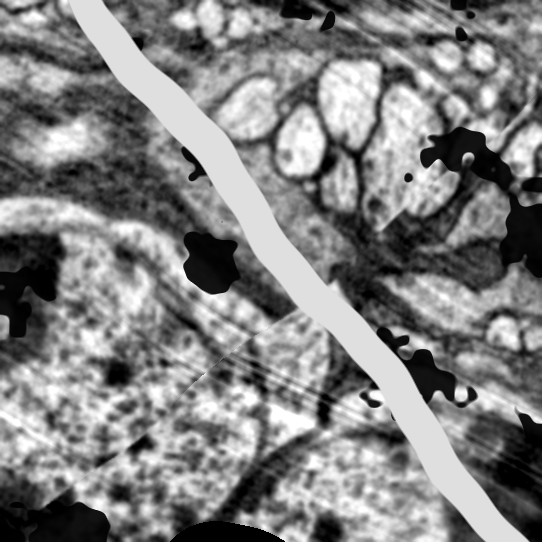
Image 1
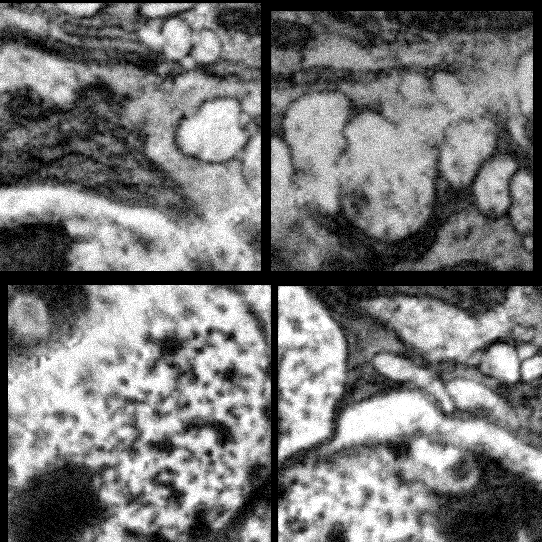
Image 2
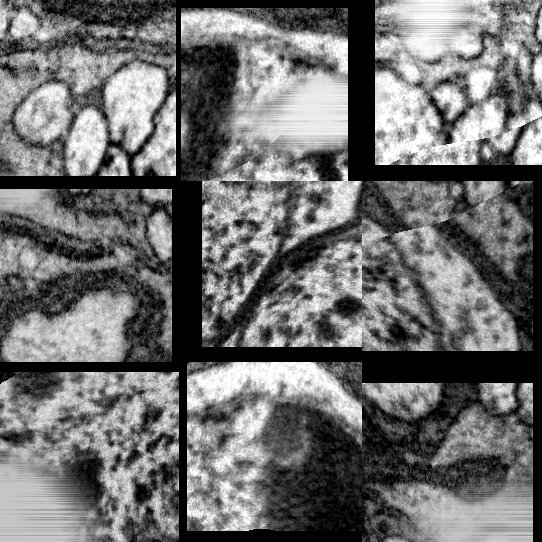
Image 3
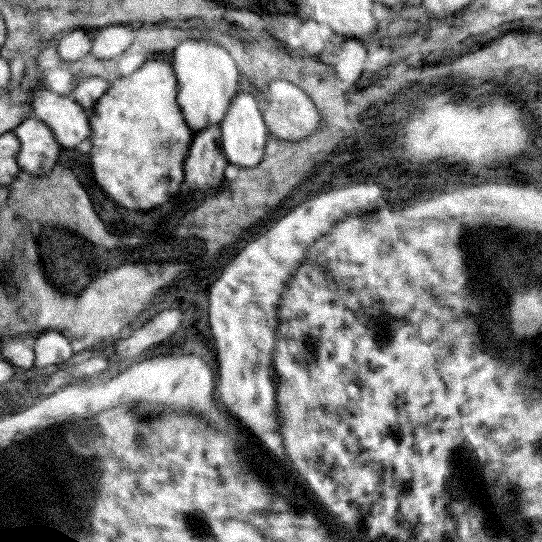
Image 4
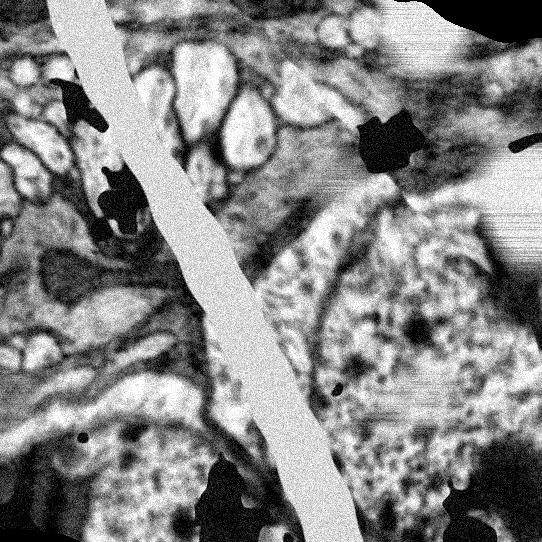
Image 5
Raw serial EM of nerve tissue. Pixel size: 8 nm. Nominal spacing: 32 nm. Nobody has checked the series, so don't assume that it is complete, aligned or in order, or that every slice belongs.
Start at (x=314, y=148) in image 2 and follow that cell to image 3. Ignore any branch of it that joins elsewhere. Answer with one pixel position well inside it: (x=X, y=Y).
(x=130, y=100)

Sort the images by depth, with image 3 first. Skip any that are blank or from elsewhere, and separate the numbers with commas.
3, 4, 1, 5, 2

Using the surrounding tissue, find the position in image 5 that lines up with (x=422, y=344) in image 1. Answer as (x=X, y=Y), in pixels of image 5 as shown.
(x=131, y=353)

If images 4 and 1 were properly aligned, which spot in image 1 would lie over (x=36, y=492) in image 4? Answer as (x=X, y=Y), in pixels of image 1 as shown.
(x=539, y=515)

